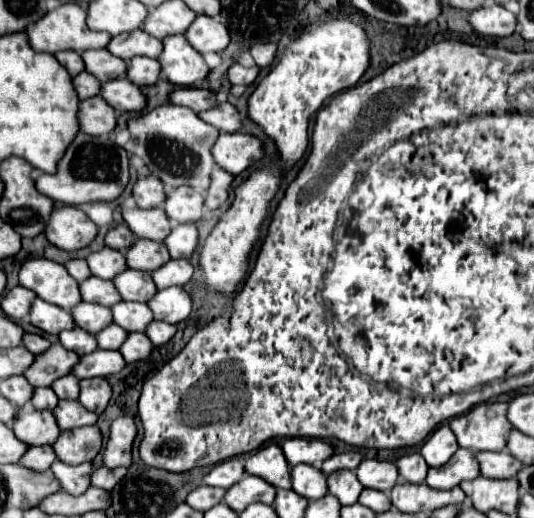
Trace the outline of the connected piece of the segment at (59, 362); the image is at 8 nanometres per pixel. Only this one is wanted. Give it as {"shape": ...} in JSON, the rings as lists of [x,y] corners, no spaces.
{"shape":[[[56,343],[46,353],[36,355],[34,367],[30,367],[30,371],[26,371],[24,377],[34,387],[50,387],[56,379],[70,375],[78,361],[80,355],[76,355],[74,351],[66,351],[60,343]]]}

